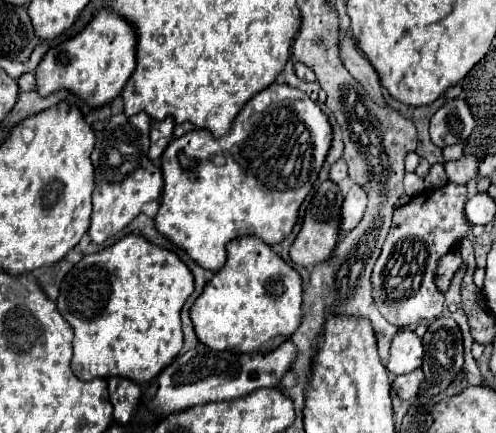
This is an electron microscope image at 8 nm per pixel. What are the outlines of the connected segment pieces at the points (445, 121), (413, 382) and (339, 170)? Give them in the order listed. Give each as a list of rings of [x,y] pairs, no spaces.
[[[461,97],[447,99],[445,105],[431,117],[431,141],[439,147],[459,143],[469,137],[473,129],[473,115]]]
[[[415,369],[415,373],[407,373],[407,375],[395,377],[393,379],[393,389],[395,389],[399,399],[409,401],[409,399],[415,399],[419,395],[421,383],[423,383],[423,371]]]
[[[337,161],[337,163],[331,167],[329,177],[331,177],[331,181],[335,181],[335,183],[341,183],[343,179],[347,179],[347,165],[345,165],[345,161]]]

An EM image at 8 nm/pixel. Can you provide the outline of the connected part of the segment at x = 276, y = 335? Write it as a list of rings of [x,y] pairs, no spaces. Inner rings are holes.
[[[257,237],[233,239],[227,245],[227,263],[205,285],[203,293],[191,307],[191,321],[199,341],[215,351],[239,351],[239,353],[271,353],[281,343],[291,339],[291,333],[303,321],[303,281],[301,275],[287,265],[273,249]]]

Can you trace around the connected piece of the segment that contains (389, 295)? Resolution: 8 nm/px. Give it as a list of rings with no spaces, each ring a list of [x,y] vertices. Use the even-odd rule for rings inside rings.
[[[449,181],[447,185],[415,195],[407,205],[395,209],[383,251],[373,267],[373,299],[379,313],[397,327],[415,327],[421,321],[433,321],[443,311],[443,293],[435,289],[435,269],[439,257],[457,249],[471,231],[463,205],[467,185]]]

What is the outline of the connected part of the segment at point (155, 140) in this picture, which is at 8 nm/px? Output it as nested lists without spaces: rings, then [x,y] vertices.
[[[165,117],[163,121],[153,121],[151,123],[151,147],[149,147],[149,157],[153,163],[159,163],[163,151],[173,139],[173,127],[175,121],[173,117]]]

